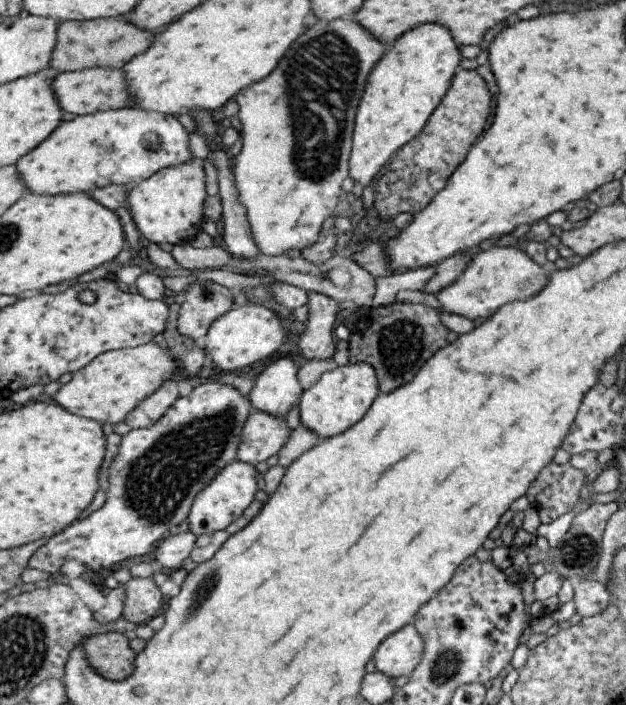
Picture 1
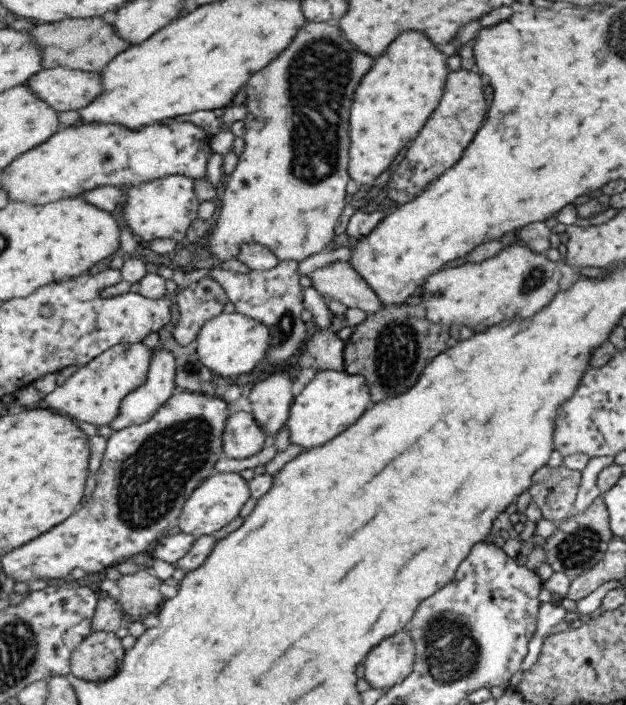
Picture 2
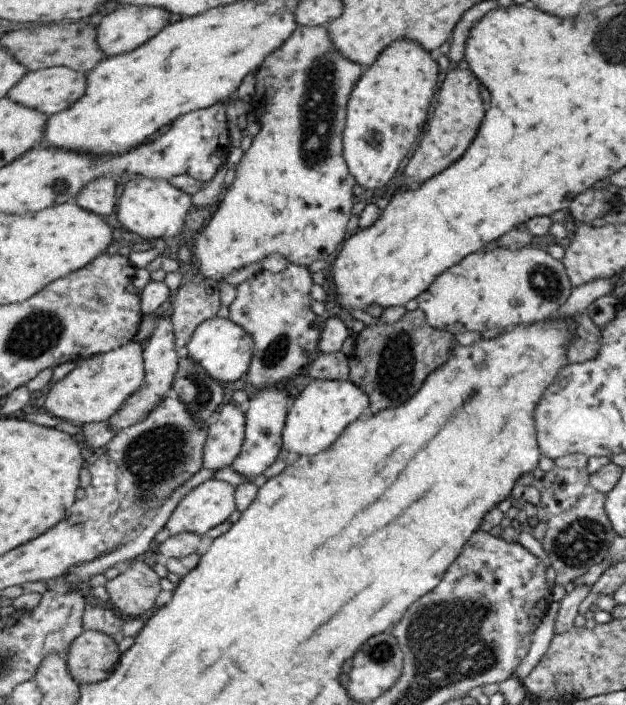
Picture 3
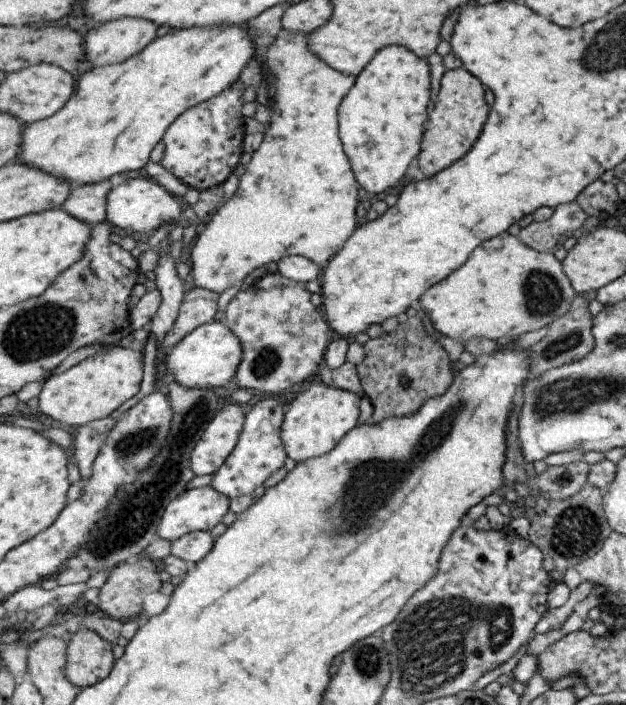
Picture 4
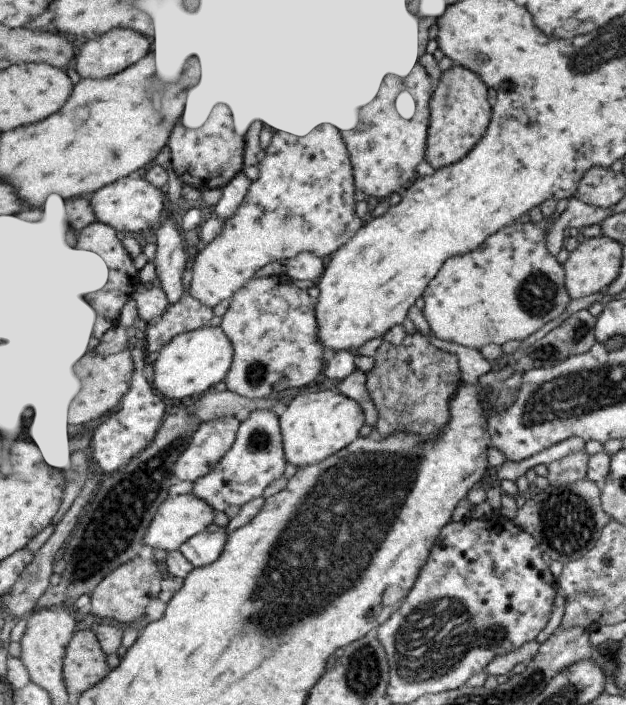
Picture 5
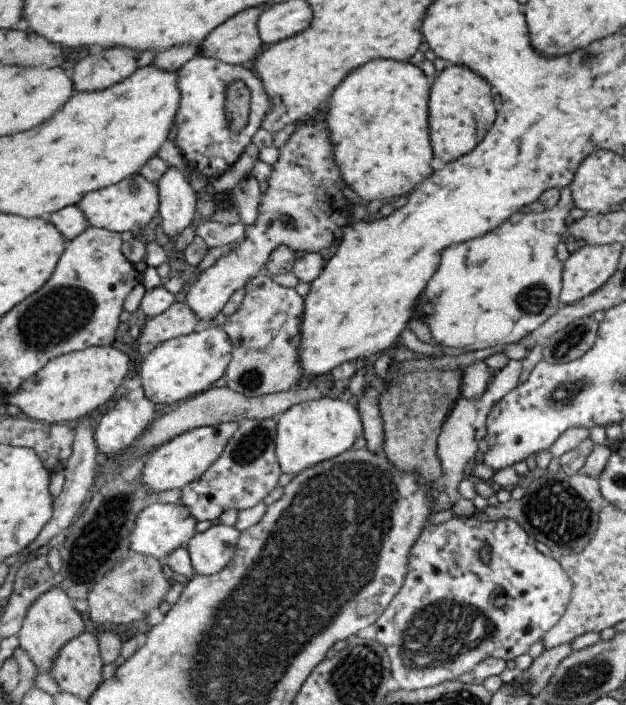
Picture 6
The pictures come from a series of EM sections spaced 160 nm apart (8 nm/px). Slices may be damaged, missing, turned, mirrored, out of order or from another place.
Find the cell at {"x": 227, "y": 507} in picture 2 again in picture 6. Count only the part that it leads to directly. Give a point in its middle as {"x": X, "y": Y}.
{"x": 162, "y": 528}

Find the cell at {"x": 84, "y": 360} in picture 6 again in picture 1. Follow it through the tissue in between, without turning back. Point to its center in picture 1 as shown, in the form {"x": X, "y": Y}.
{"x": 118, "y": 382}

